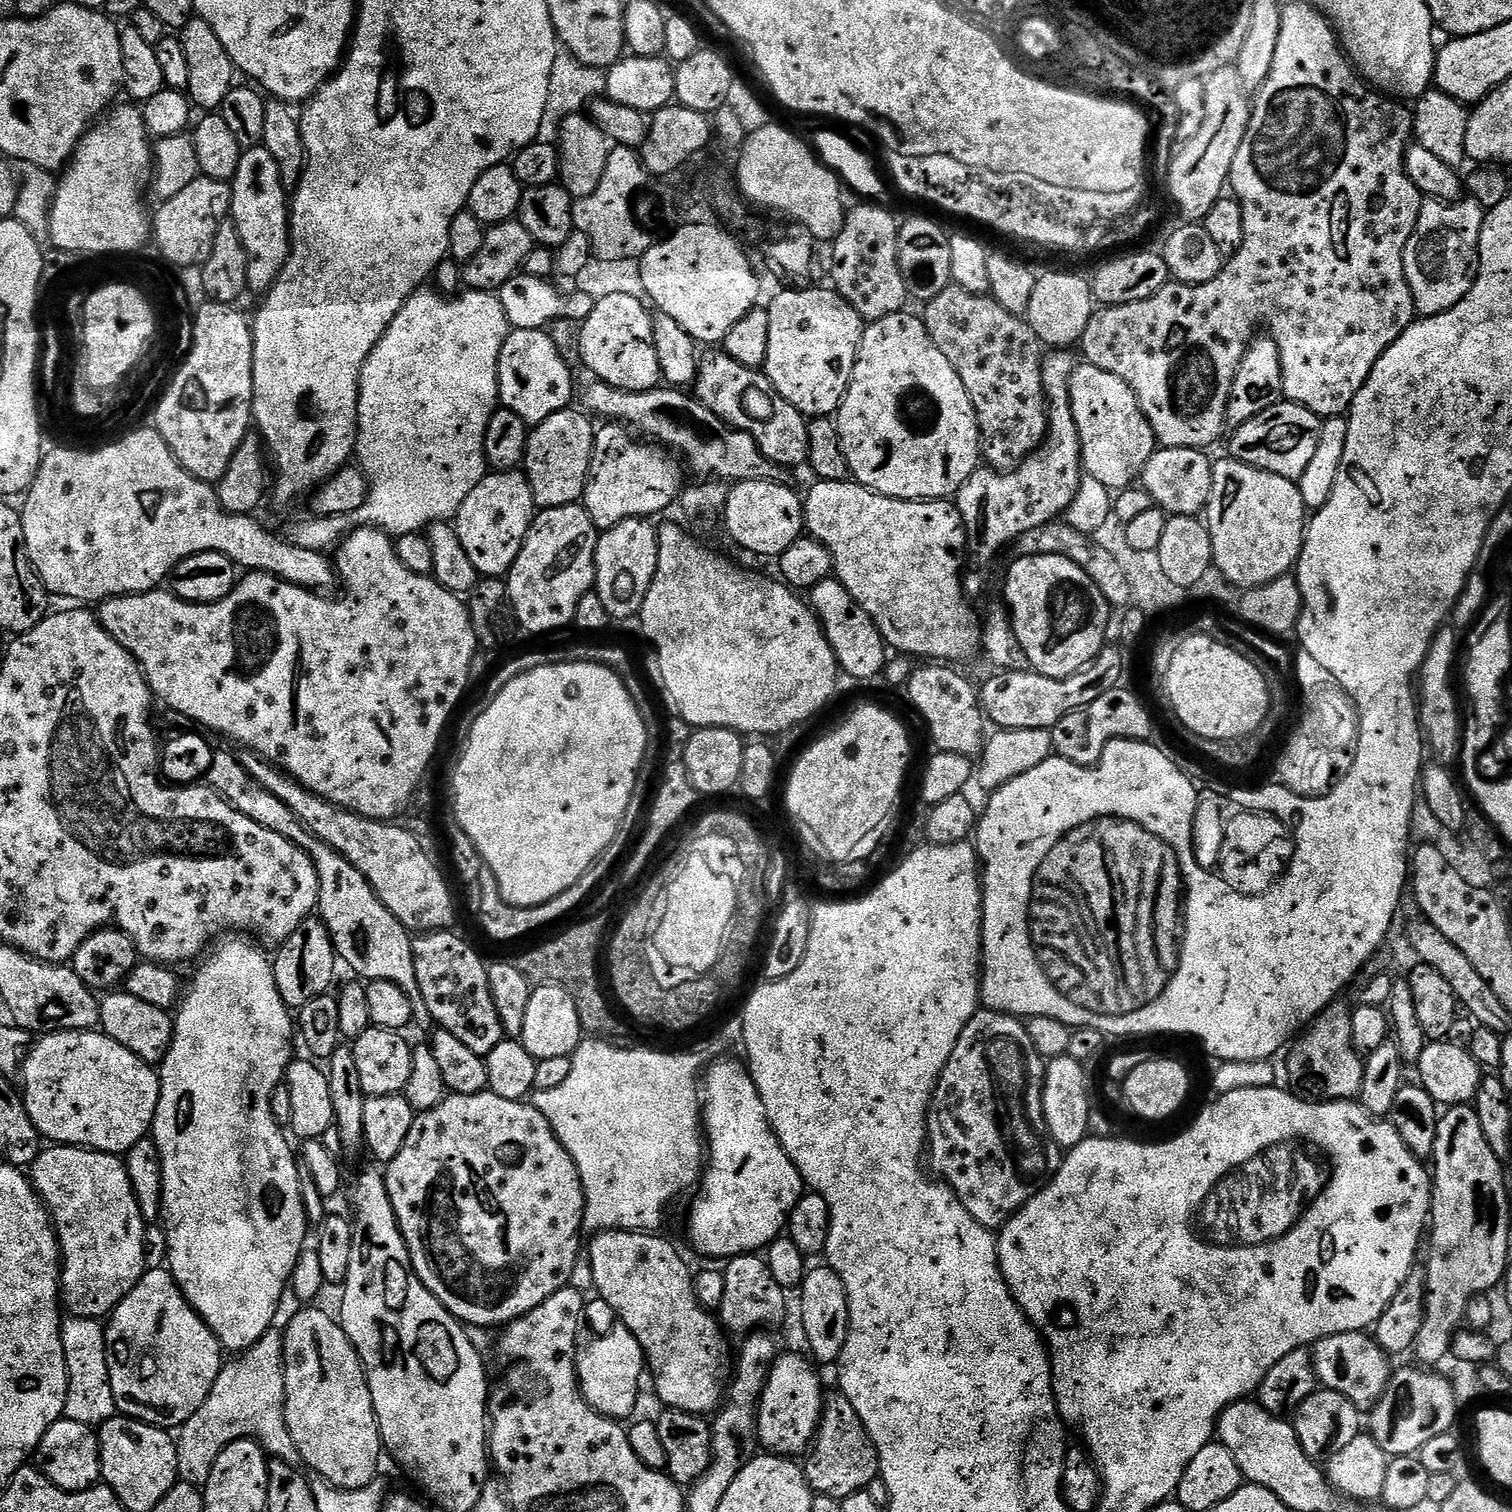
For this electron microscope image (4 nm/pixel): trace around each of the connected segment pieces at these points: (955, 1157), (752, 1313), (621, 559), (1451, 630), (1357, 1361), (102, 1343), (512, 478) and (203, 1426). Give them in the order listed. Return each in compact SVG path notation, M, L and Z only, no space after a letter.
M977 1010L974 1018L962 1030L958 1042L954 1046L954 1054L950 1054L950 1062L940 1075L940 1081L936 1083L934 1093L934 1123L930 1128L930 1168L941 1181L956 1193L956 1197L970 1210L970 1214L983 1228L999 1230L1043 1190L1056 1176L1062 1163L1062 1150L1054 1143L1046 1142L1048 1127L1044 1121L1044 1069L1046 1061L1043 1056L1034 1050L1034 1042L1030 1040L1027 1023L1023 1019L1009 1016L1007 1012L994 1012L991 1010Z
M749 1254L731 1257L723 1273L725 1293L718 1311L718 1319L729 1333L747 1334L763 1329L765 1326L772 1326L768 1324L783 1322L784 1311L788 1308L787 1302L784 1301L786 1289L778 1286L778 1282L774 1282L774 1274L770 1274L767 1259L763 1255Z
M651 519L623 520L601 531L596 542L596 587L594 591L613 621L639 617L658 570L660 534Z
M1441 627L1430 642L1430 650L1418 673L1420 727L1426 737L1427 747L1436 751L1435 759L1440 762L1449 762L1455 756L1457 759L1462 752L1460 704L1456 701L1456 688L1452 685L1452 671L1456 668L1456 635L1458 632L1455 627Z
M1367 1331L1328 1336L1311 1345L1310 1351L1317 1381L1323 1387L1350 1398L1350 1402L1361 1410L1370 1410L1380 1401L1394 1371L1389 1353L1376 1341L1375 1335Z
M69 1315L60 1325L62 1346L66 1354L68 1393L63 1419L99 1426L117 1415L114 1390L110 1386L106 1328L100 1320Z
M489 471L487 476L470 490L462 510L458 510L454 527L470 562L484 578L504 578L524 545L526 534L538 509L528 477L523 471Z
M270 1330L257 1342L254 1354L240 1354L225 1363L206 1402L202 1402L196 1415L178 1430L177 1477L183 1483L202 1486L210 1478L210 1470L218 1454L222 1454L224 1447L235 1440L257 1440L269 1457L296 1464L298 1453L286 1426L285 1398L284 1341Z

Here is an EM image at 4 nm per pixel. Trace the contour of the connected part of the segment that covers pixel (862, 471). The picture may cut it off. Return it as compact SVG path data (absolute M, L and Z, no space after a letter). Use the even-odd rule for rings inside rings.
M895 312L865 327L854 374L834 419L855 483L895 500L946 500L955 497L958 489L981 467L980 427L958 370L934 346L923 319L911 316L910 312Z

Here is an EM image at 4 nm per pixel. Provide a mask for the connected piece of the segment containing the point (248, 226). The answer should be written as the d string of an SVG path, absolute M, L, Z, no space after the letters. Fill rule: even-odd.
M263 146L247 149L238 162L236 177L231 180L232 210L231 223L235 224L242 238L242 246L248 255L248 286L254 293L266 294L272 289L272 283L278 278L280 271L288 261L290 247L290 192L282 182L282 170L278 162L274 162L274 154Z

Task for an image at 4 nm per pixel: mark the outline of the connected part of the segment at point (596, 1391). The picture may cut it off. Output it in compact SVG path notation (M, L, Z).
M592 1298L585 1303L584 1320L586 1328L594 1335L579 1345L576 1354L576 1373L580 1379L580 1392L584 1400L598 1414L609 1416L613 1422L627 1421L627 1416L636 1408L640 1400L640 1375L645 1375L644 1351L630 1334L625 1324L617 1321L616 1315L604 1300Z

